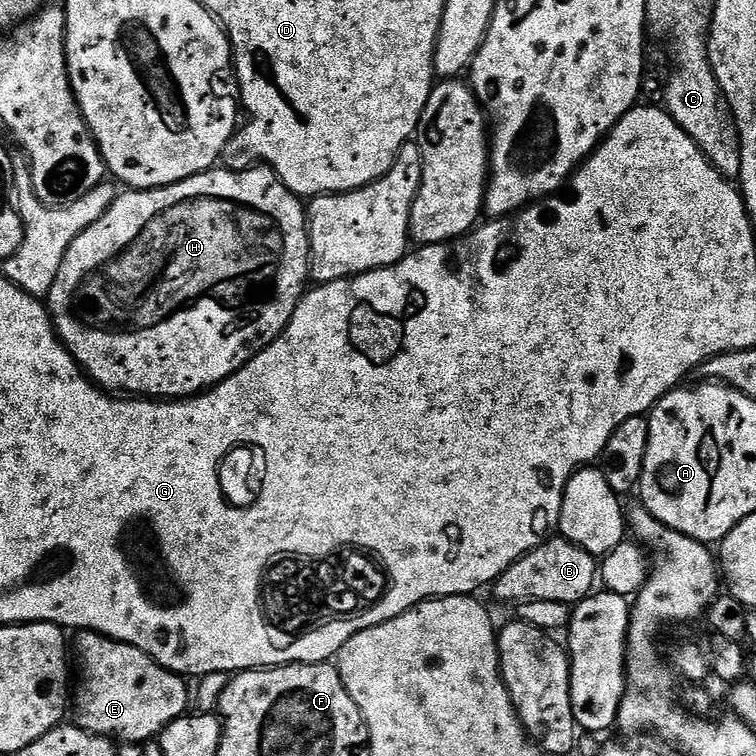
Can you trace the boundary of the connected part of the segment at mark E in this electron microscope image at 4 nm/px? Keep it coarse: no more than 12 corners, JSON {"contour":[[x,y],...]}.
{"contour":[[71,637],[70,716],[140,746],[189,711],[189,681],[146,650]]}

